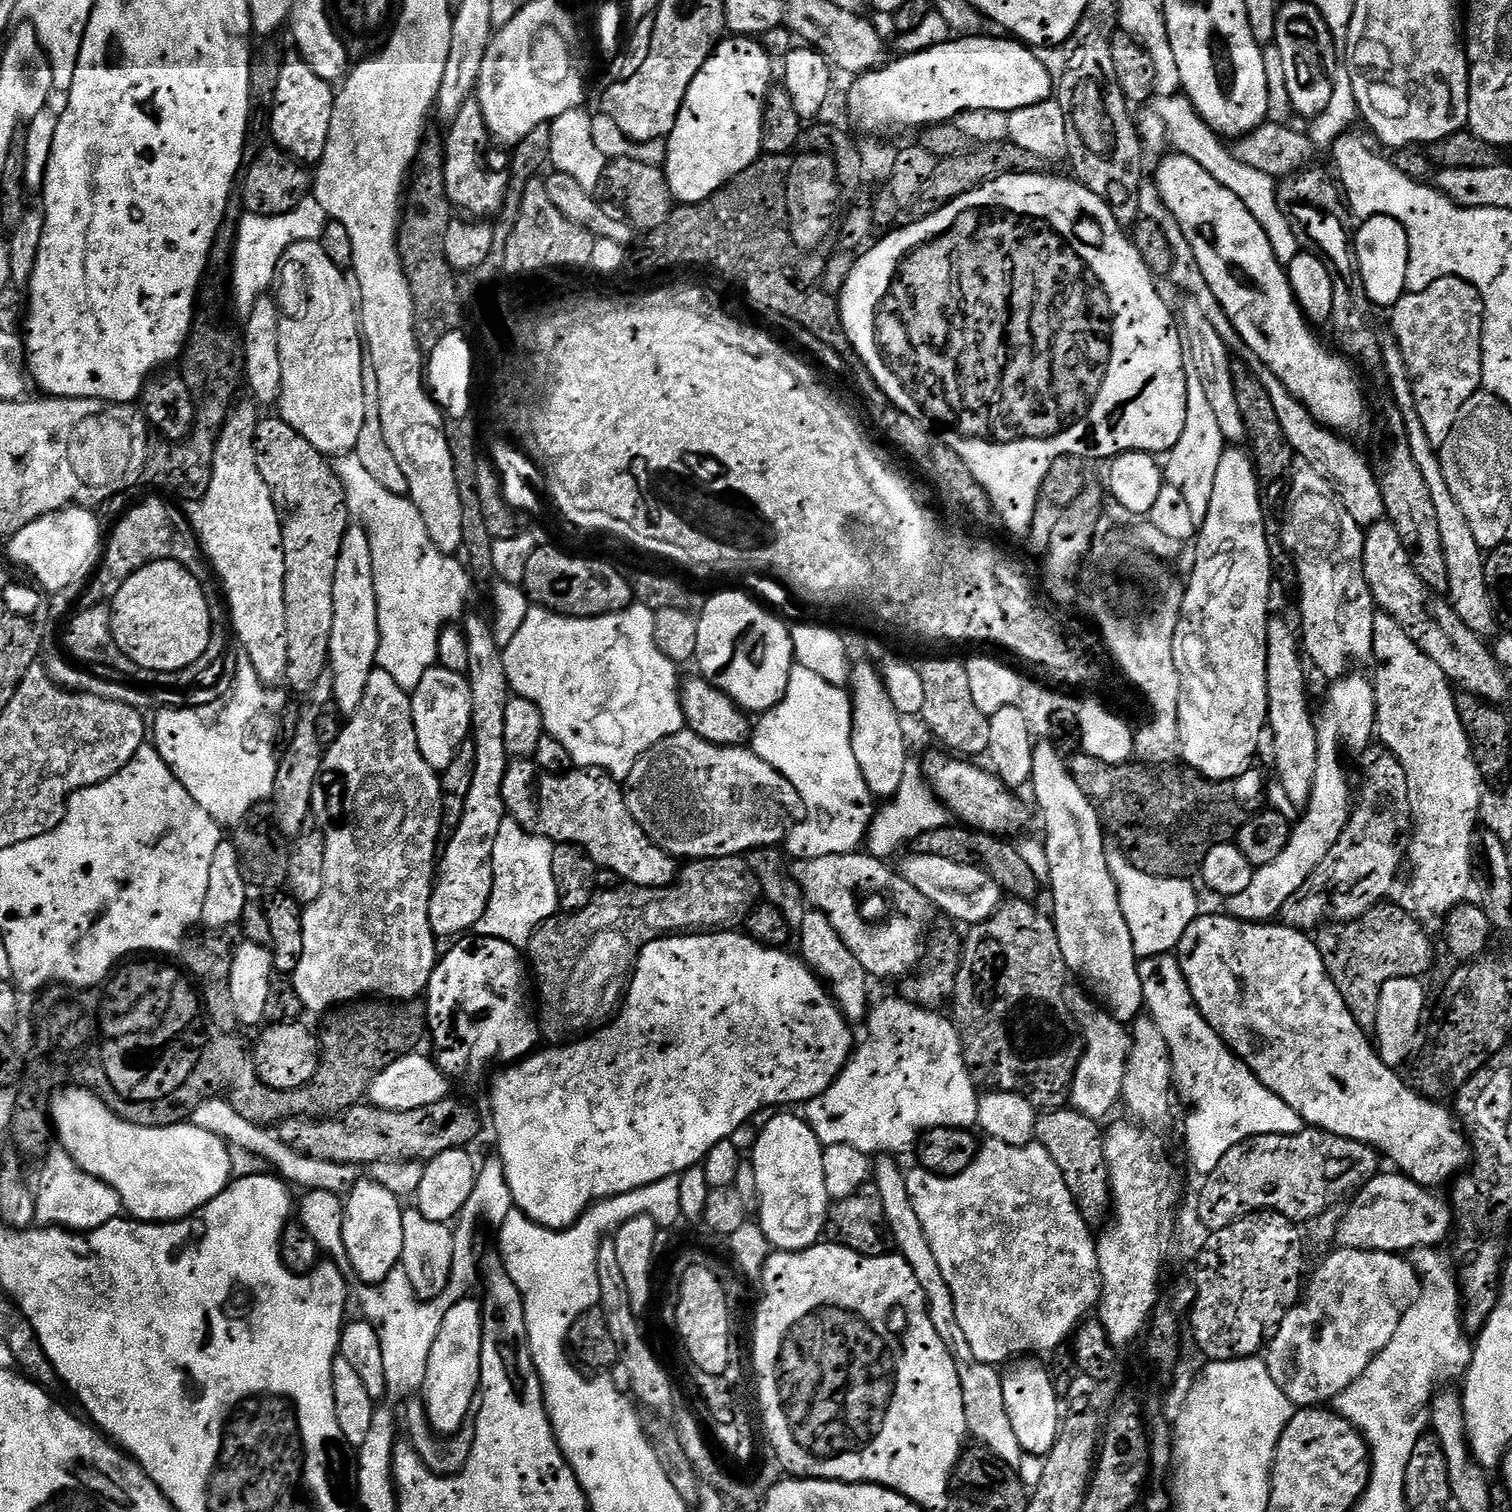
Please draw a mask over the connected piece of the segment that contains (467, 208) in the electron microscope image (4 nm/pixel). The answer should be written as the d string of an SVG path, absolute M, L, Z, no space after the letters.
M475 99L462 106L462 114L448 128L448 141L444 144L444 188L443 195L451 202L453 209L465 212L465 217L480 218L476 216L495 217L506 198L505 173L491 172L484 165L484 155L488 152L490 137L486 118L480 113L479 103Z

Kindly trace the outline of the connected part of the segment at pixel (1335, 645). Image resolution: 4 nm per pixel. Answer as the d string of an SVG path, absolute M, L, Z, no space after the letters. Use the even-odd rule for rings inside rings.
M1302 459L1295 461L1286 492L1287 504L1288 513L1278 539L1296 561L1300 620L1304 623L1302 648L1311 667L1313 664L1322 675L1329 676L1329 681L1335 682L1347 677L1355 664L1373 659L1374 618L1378 609L1364 573L1365 529L1350 518L1330 482L1314 474Z

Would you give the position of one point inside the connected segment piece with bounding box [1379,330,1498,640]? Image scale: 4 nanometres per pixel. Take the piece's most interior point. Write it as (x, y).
(1468, 594)

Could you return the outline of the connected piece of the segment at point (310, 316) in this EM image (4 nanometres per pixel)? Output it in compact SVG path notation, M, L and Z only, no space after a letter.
M303 240L286 250L280 260L276 302L280 306L278 354L282 358L282 390L278 401L279 419L285 420L310 446L329 458L356 451L358 433L366 422L366 398L362 394L362 362L366 348L358 319L358 304L353 289L344 281L345 273L322 250L319 242Z

